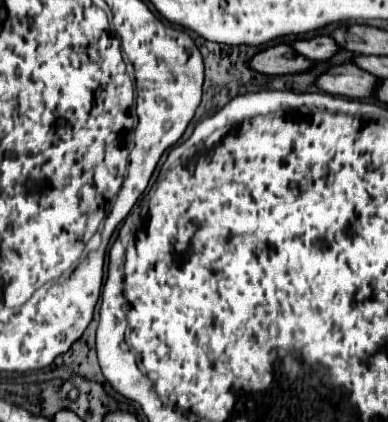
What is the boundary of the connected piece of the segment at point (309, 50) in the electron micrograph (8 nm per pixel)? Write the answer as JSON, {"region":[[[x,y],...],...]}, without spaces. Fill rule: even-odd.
{"region":[[[327,35],[295,41],[293,47],[303,57],[307,57],[307,59],[311,57],[311,61],[329,61],[335,53],[341,51],[341,47],[337,45],[337,41],[333,37],[327,37]]]}

